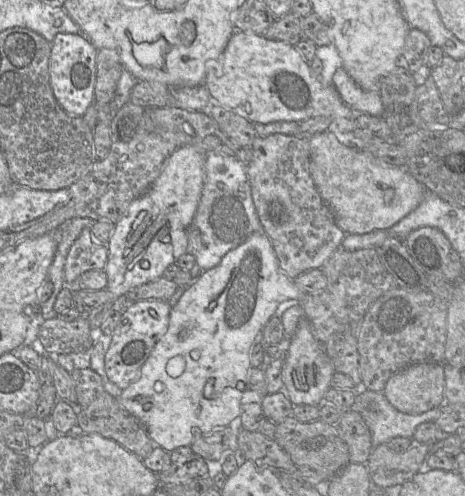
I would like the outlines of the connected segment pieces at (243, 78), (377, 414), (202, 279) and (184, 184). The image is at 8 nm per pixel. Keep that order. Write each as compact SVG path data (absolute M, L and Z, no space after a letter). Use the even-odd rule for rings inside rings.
M235 30L234 33L229 38L227 45L223 52L214 60L209 60L206 64L206 75L203 82L208 91L209 94L212 97L213 101L216 101L221 106L231 110L232 112L240 115L241 117L247 119L248 121L254 123L263 123L267 124L270 122L275 121L294 121L294 122L302 122L309 117L313 116L325 116L329 117L331 119L331 123L328 127L328 131L336 133L349 133L352 132L355 129L355 120L360 114L366 114L362 113L356 110L351 109L347 105L344 104L341 97L339 96L337 90L335 89L334 85L323 85L320 83L319 80L312 77L310 74L309 66L308 64L303 60L301 55L296 51L294 46L282 42L282 41L276 41L276 40L270 40L265 38L261 34L255 34L252 32L246 32L246 31L239 31Z
M363 386L356 387L351 409L360 413L368 426L373 448L395 437L413 439L419 425L435 422L441 413L441 407L417 415L402 413L387 401L383 392L370 391Z
M265 232L252 234L227 252L217 266L201 271L188 286L171 308L165 334L156 343L136 380L121 391L118 401L141 422L154 444L170 453L226 429L241 416L243 393L249 388L250 348L257 335L276 314L280 304L288 300L302 302L302 296L307 295L311 294L301 293L293 279L281 270ZM183 328L191 332L187 339L180 337Z
M183 145L165 162L152 186L136 198L115 223L105 267L107 290L121 297L137 286L163 276L172 263L188 251L188 229L196 213L204 185L206 152Z

